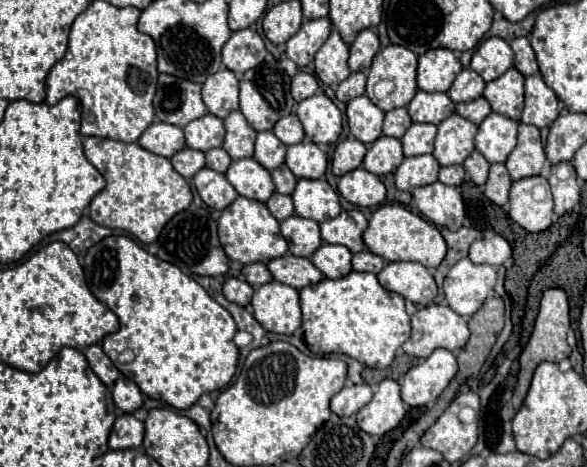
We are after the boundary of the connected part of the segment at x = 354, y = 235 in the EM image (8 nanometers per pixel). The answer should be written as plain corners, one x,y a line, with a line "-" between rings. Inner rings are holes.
354,209
354,211
342,211
334,219
322,221
320,231
322,231
324,241
338,243
338,245
348,247
352,253
360,253
366,247
362,241
362,233
366,225
368,225
366,217
358,209

